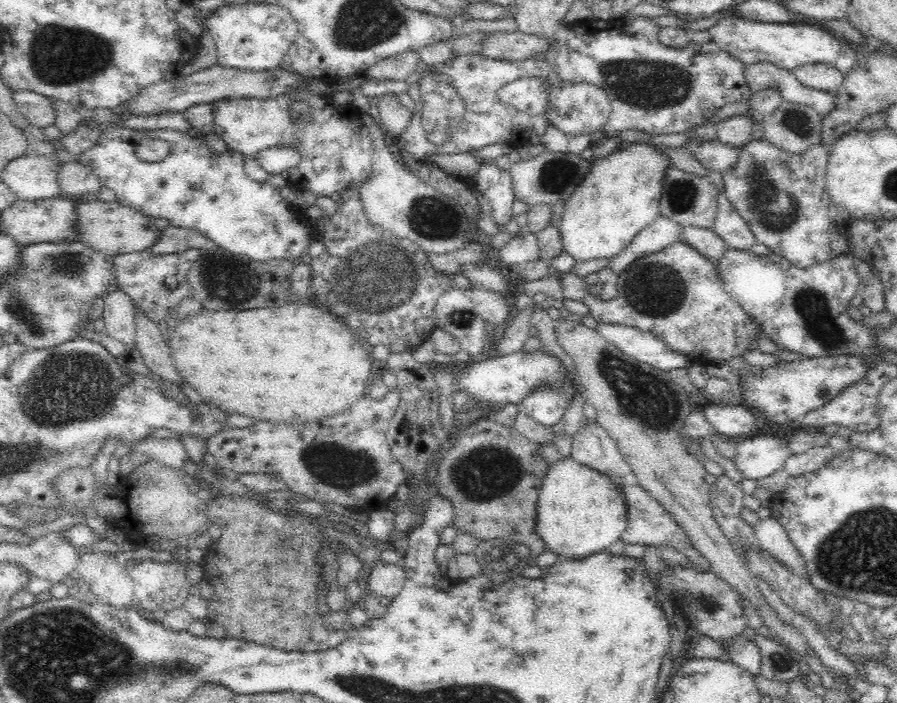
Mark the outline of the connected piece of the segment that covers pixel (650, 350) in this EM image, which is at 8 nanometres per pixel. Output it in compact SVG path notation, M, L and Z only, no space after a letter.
M598 323L595 330L622 354L662 372L672 368L688 368L692 364L692 359L685 354L670 350L657 336L644 330L606 323Z

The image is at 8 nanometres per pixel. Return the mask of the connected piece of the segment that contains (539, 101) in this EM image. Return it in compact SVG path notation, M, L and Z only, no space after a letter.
M524 77L497 90L498 98L509 107L539 115L547 110L546 77Z

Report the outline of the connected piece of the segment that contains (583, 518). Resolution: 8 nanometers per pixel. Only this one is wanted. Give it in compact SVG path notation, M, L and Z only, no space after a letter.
M571 456L550 463L540 488L534 526L544 540L544 548L565 559L579 559L606 551L610 544L621 540L628 524L628 509L617 483L620 482L579 464Z

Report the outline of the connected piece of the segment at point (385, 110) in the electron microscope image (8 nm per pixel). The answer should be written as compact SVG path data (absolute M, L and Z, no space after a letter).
M384 94L379 97L377 107L378 121L385 128L385 132L390 132L392 136L399 138L410 122L411 113L400 103L396 94Z

